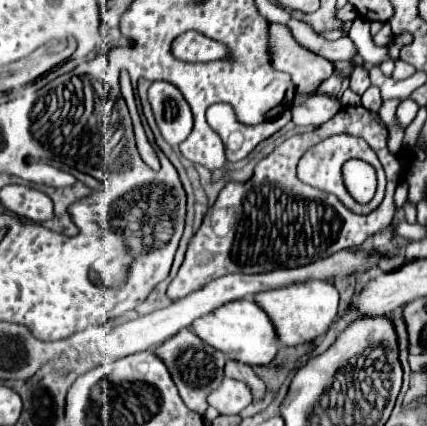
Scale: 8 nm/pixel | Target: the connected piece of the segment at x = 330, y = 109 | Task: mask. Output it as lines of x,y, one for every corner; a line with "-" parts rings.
315,94
315,96
307,98
305,104
301,104
301,106
291,110
293,112
291,120
297,126
305,126
305,124
319,126
319,124
327,122
329,118
333,118
339,110
341,110
341,102
337,98

